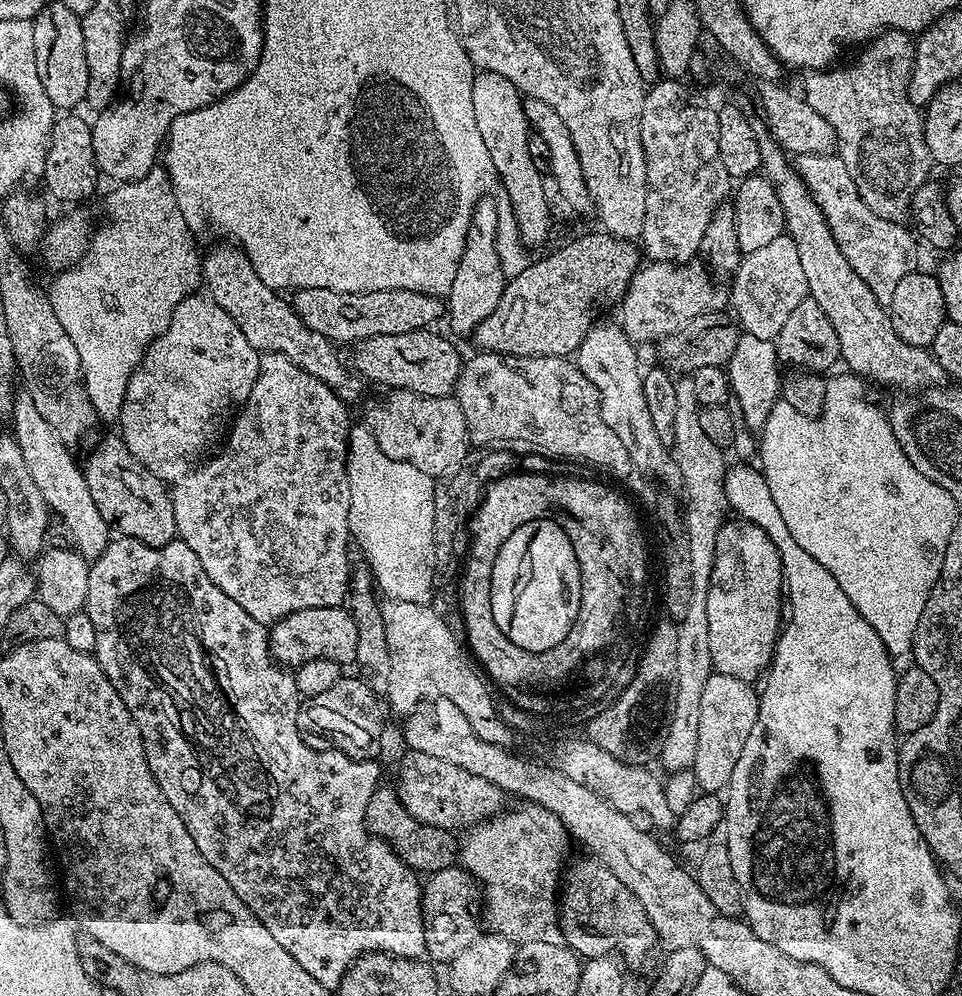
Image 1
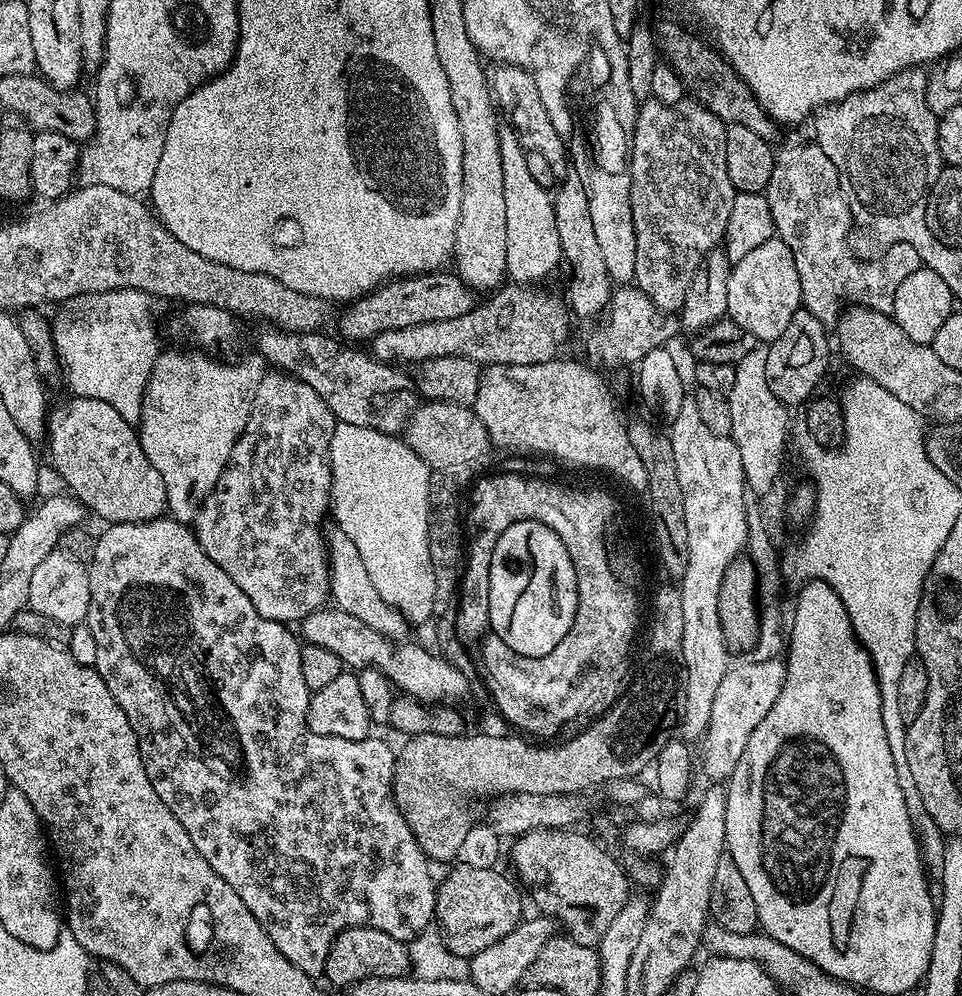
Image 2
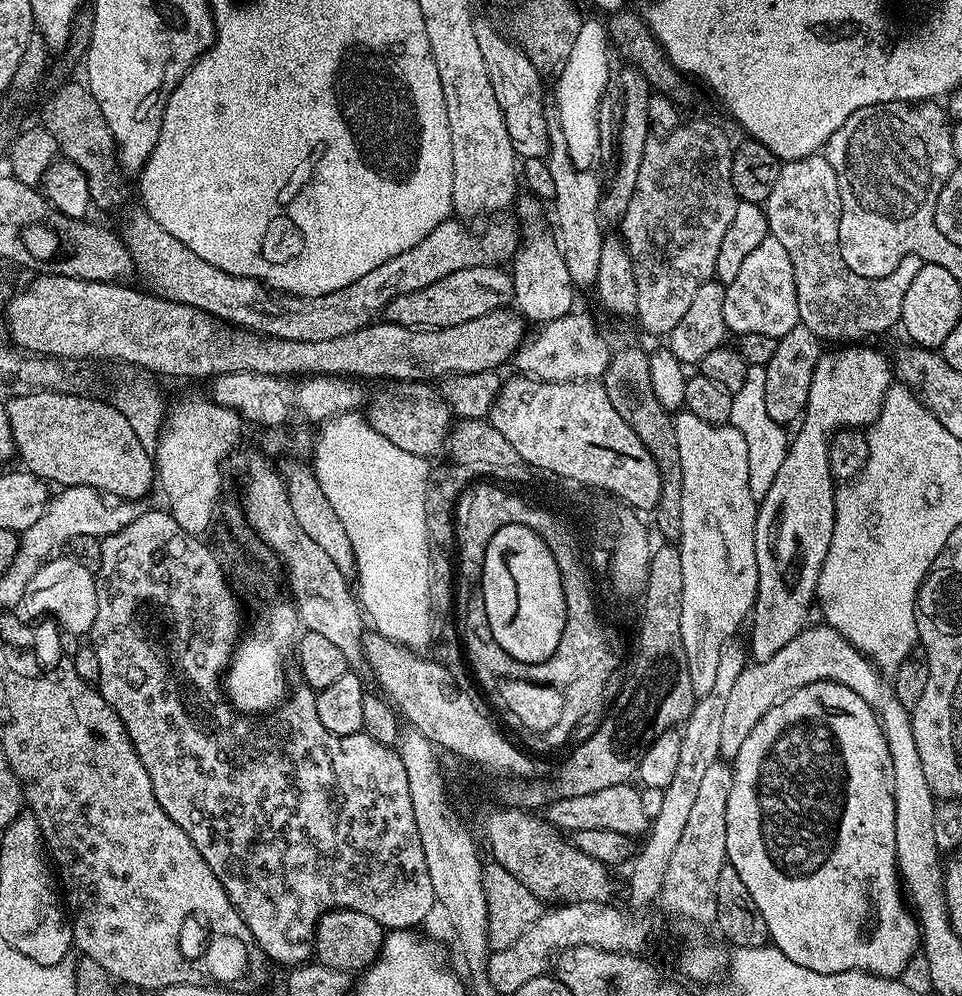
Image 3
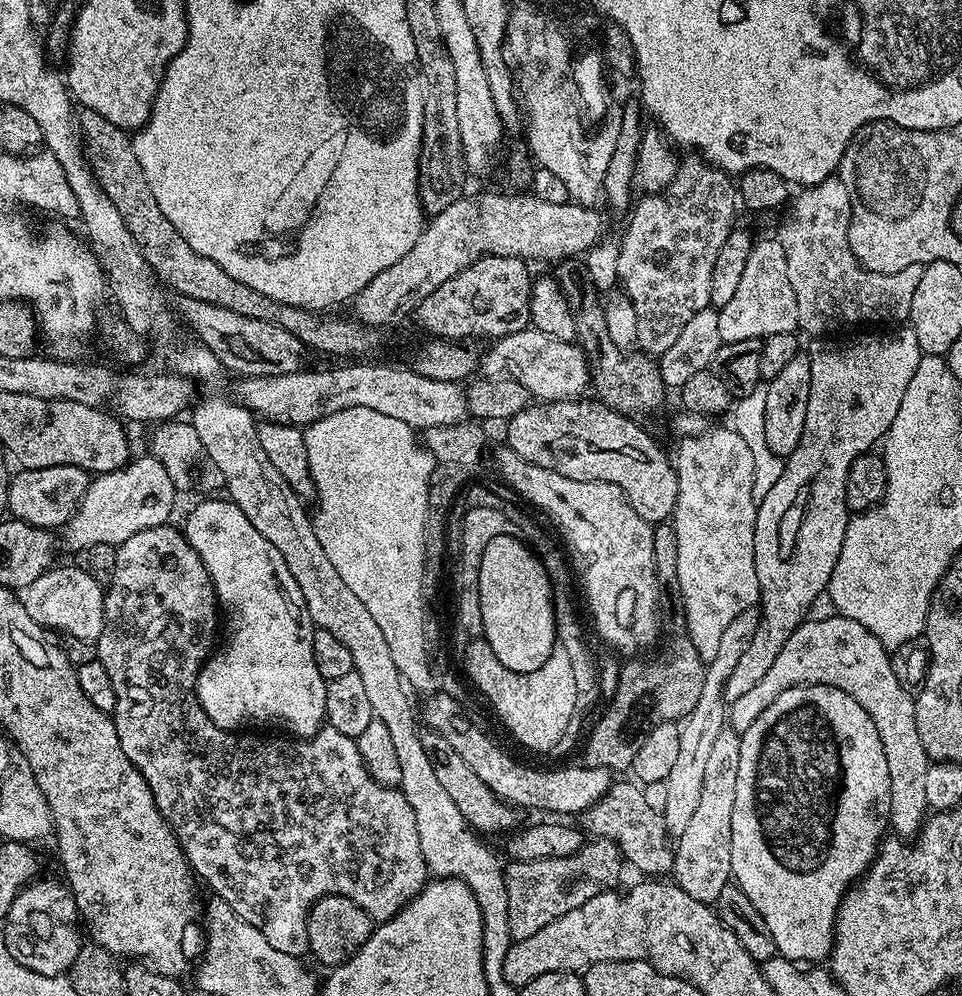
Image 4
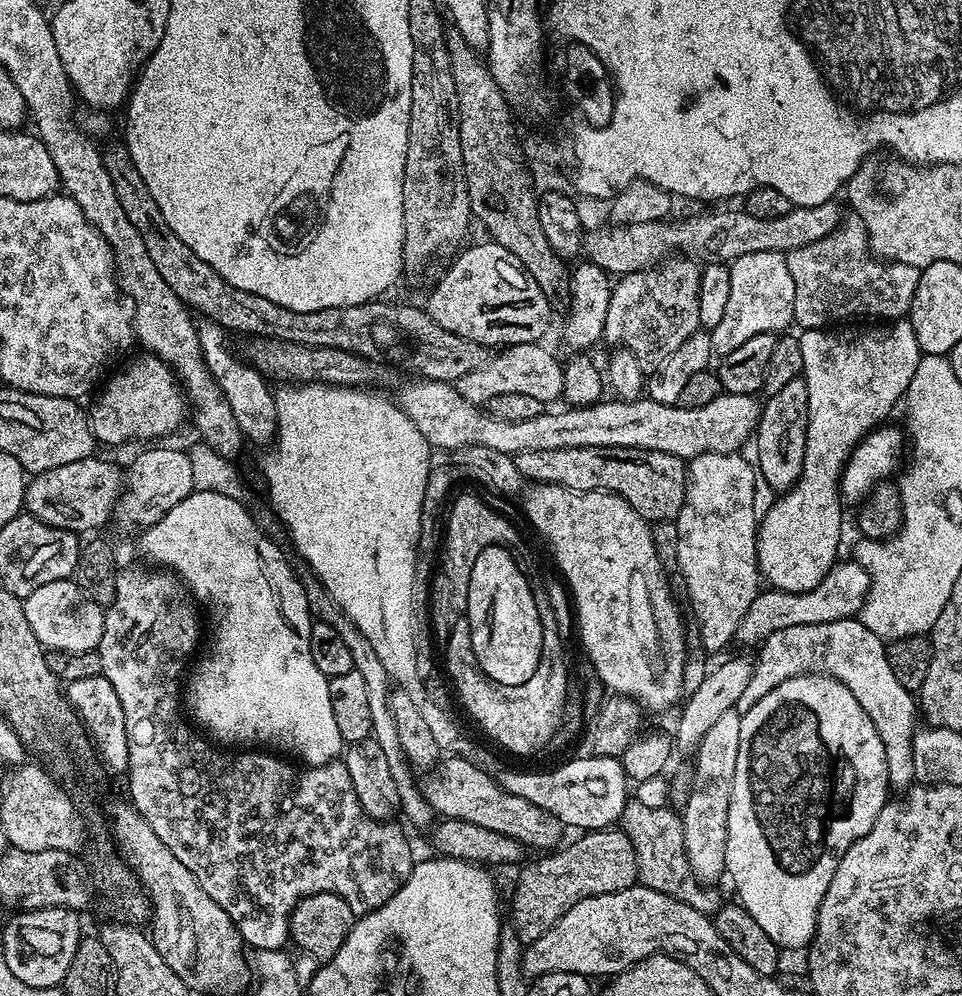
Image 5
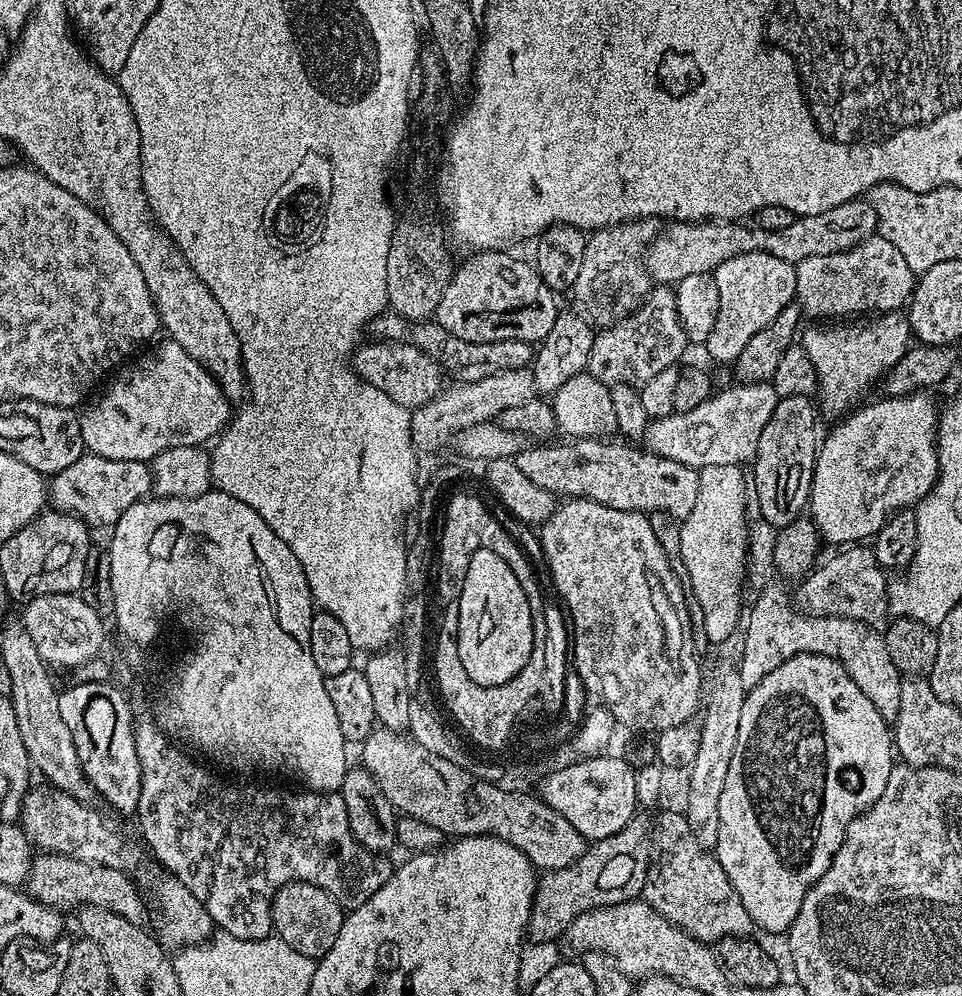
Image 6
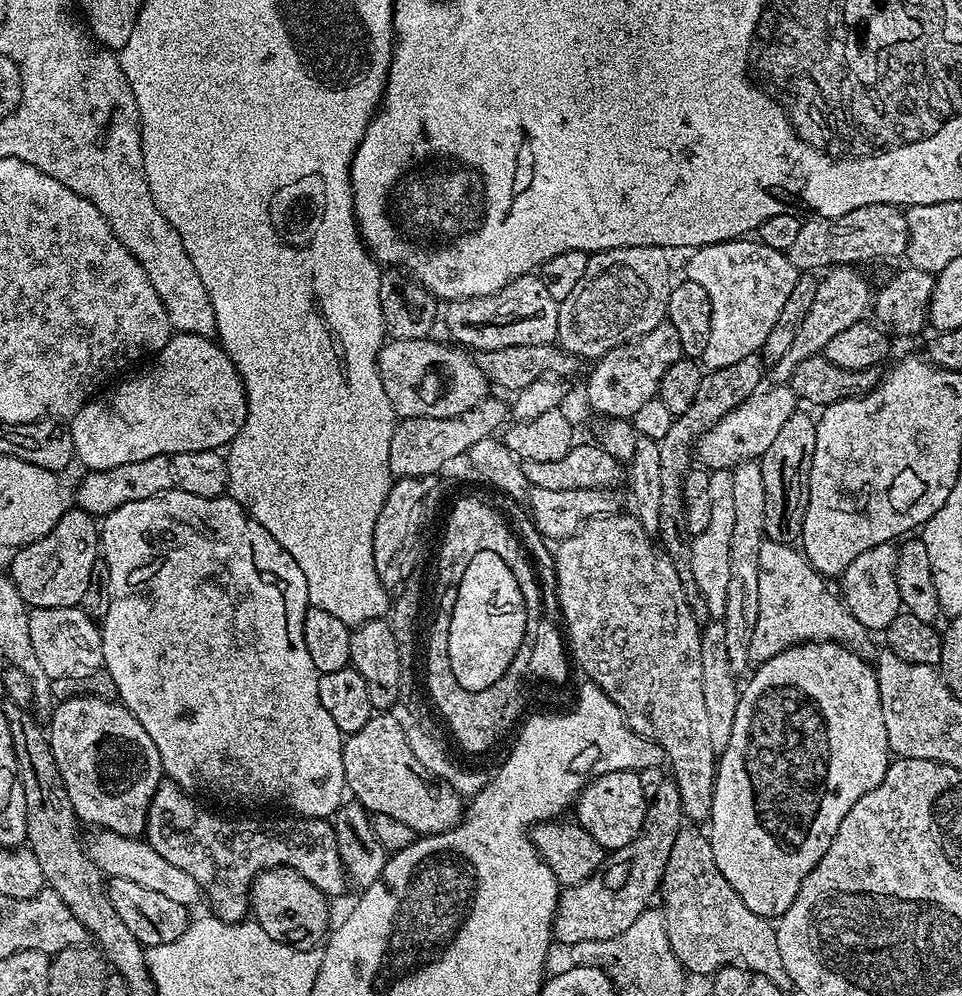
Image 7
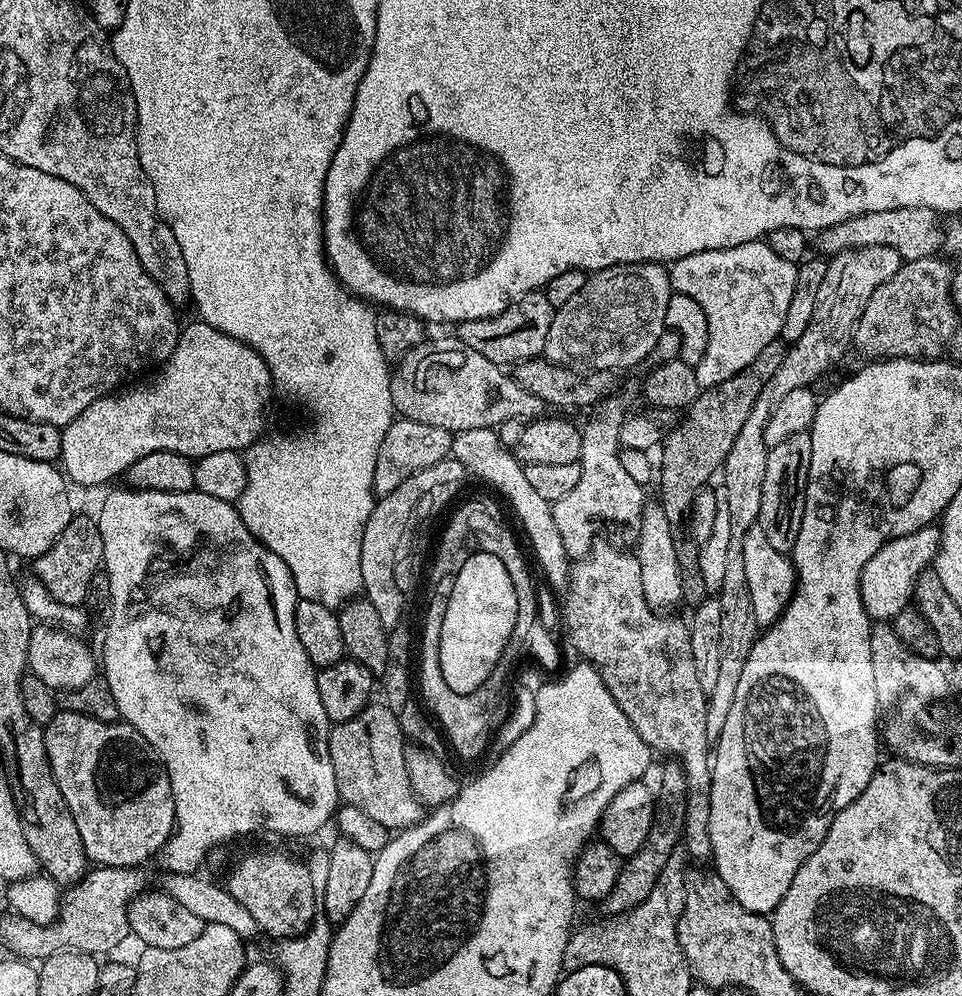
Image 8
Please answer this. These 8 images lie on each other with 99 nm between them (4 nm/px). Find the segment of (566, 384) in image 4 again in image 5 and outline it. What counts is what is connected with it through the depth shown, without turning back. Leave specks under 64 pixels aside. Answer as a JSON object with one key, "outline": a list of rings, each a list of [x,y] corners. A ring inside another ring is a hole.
{"outline":[[[543,343],[509,344],[493,355],[478,370],[470,374],[462,374],[454,382],[454,387],[466,402],[477,406],[487,405],[498,394],[530,394],[530,398],[538,398],[545,402],[560,400],[564,394],[564,364],[556,361],[544,349]]]}

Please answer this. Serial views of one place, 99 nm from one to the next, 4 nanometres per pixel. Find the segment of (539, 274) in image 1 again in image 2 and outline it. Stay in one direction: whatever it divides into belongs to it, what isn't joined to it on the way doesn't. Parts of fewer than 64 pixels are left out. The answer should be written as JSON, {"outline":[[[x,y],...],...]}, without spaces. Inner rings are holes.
{"outline":[[[512,282],[493,291],[488,304],[477,303],[472,311],[462,314],[462,318],[386,330],[370,341],[371,355],[381,363],[393,366],[418,366],[424,360],[447,356],[470,358],[481,366],[530,366],[557,359],[559,352],[556,351],[567,342],[573,317],[569,305],[561,297],[560,301],[548,292],[536,291],[540,290]]]}

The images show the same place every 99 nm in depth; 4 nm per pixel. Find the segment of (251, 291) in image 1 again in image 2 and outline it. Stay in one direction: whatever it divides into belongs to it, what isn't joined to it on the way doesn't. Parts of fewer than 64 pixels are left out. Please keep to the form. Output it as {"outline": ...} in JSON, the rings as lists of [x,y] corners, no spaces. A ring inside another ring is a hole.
{"outline":[[[268,326],[257,340],[257,353],[279,371],[294,375],[306,382],[323,398],[336,420],[341,424],[376,429],[397,435],[407,427],[419,407],[420,396],[415,381],[393,365],[383,364],[367,351],[344,348],[330,336],[319,332],[287,332]]]}

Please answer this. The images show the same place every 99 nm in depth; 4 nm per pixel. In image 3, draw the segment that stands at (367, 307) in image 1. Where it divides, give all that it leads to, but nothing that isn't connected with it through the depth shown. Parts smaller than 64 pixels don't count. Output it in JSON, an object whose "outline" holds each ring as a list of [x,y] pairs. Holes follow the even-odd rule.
{"outline":[[[483,264],[446,274],[446,278],[438,278],[438,282],[422,290],[398,294],[394,302],[384,307],[382,316],[389,324],[407,328],[445,328],[458,326],[458,322],[470,322],[470,318],[482,318],[482,314],[508,308],[512,303],[511,275],[503,267]]]}

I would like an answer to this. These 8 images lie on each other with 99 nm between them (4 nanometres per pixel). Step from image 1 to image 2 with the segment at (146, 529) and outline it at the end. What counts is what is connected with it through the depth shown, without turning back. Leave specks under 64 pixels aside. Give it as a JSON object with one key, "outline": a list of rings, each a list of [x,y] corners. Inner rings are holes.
{"outline":[[[72,396],[68,398],[65,404],[60,404],[51,409],[46,417],[46,445],[48,444],[48,456],[52,459],[52,468],[58,475],[64,479],[64,484],[69,493],[75,499],[84,505],[85,509],[97,512],[108,524],[125,524],[126,522],[146,522],[147,520],[159,520],[168,512],[168,503],[166,502],[166,482],[162,482],[162,474],[158,474],[158,470],[154,470],[154,466],[150,466],[150,458],[146,458],[146,450],[142,450],[140,445],[139,431],[130,422],[126,422],[126,418],[122,418],[122,414],[118,414],[118,410],[114,410],[114,406],[109,406],[106,402],[102,402],[98,398],[82,398],[81,396]]]}

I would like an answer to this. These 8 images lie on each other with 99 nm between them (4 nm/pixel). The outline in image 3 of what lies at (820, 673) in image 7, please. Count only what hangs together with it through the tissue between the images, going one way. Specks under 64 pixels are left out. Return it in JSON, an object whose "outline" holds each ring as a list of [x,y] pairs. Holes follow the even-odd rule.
{"outline":[[[819,680],[813,684],[807,684],[801,688],[796,688],[789,692],[783,700],[779,700],[762,718],[762,722],[758,722],[758,726],[754,726],[754,730],[750,730],[746,742],[742,742],[742,750],[738,750],[734,767],[734,786],[730,786],[730,802],[726,802],[726,850],[728,851],[728,863],[734,866],[734,870],[738,870],[738,874],[742,877],[742,882],[746,882],[746,890],[750,890],[750,898],[754,898],[754,903],[758,905],[758,910],[762,910],[762,918],[768,927],[768,934],[771,943],[778,950],[782,950],[782,954],[786,954],[786,958],[791,958],[793,962],[798,962],[798,966],[806,966],[809,970],[818,970],[818,974],[838,974],[846,970],[858,970],[859,972],[870,972],[873,976],[887,976],[896,978],[901,975],[900,971],[907,966],[912,960],[912,955],[917,955],[918,949],[922,944],[920,934],[920,926],[915,915],[910,911],[909,905],[900,897],[902,894],[902,881],[899,871],[896,867],[896,846],[894,844],[894,770],[890,762],[890,750],[886,738],[882,734],[882,726],[880,725],[880,717],[876,711],[866,702],[862,702],[862,698],[842,684],[835,684],[830,680]]]}

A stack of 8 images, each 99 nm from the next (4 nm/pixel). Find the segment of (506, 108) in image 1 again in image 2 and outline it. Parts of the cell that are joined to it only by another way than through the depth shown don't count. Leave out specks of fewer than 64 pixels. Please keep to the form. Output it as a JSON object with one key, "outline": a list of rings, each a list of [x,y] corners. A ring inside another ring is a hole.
{"outline":[[[504,126],[499,129],[500,141],[498,142],[498,148],[502,154],[502,195],[504,201],[506,201],[506,270],[508,271],[507,279],[517,284],[523,284],[525,286],[539,285],[539,280],[544,280],[556,267],[561,267],[562,257],[560,254],[560,239],[558,238],[558,222],[554,218],[554,206],[556,201],[553,193],[547,188],[538,186],[538,182],[530,174],[530,169],[526,167],[526,149],[520,144],[520,140],[516,137],[515,130],[511,126]]]}

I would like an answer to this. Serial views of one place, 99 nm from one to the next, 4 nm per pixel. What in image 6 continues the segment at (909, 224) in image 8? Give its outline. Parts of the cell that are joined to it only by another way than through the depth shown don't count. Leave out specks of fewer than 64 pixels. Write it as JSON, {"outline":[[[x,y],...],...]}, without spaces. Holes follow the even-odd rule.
{"outline":[[[867,199],[851,200],[842,206],[834,206],[834,210],[826,210],[826,214],[799,217],[786,230],[762,230],[749,226],[744,222],[730,220],[706,220],[703,222],[672,222],[661,231],[648,245],[642,259],[649,276],[653,281],[675,286],[679,280],[690,274],[715,273],[726,258],[738,258],[738,254],[765,252],[774,254],[774,258],[782,258],[795,266],[806,258],[838,254],[858,246],[868,240],[878,228],[874,210]]]}

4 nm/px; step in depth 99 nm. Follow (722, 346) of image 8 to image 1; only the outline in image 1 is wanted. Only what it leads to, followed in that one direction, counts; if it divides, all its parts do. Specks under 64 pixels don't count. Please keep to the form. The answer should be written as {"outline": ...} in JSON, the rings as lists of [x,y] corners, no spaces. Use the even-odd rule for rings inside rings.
{"outline":[[[787,234],[774,238],[774,242],[761,246],[759,250],[747,253],[730,280],[731,311],[736,311],[734,316],[739,327],[757,338],[775,341],[786,318],[790,318],[798,302],[807,296],[806,274],[798,259],[798,246]]]}

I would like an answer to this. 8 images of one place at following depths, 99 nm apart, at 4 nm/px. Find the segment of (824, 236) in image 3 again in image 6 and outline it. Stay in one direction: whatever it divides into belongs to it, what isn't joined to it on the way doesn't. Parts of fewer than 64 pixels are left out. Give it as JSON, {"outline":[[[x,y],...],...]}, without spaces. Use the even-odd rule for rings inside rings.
{"outline":[[[879,234],[845,252],[806,258],[794,267],[795,299],[805,317],[856,318],[861,314],[901,311],[911,301],[918,279],[917,273],[906,266],[902,253]]]}

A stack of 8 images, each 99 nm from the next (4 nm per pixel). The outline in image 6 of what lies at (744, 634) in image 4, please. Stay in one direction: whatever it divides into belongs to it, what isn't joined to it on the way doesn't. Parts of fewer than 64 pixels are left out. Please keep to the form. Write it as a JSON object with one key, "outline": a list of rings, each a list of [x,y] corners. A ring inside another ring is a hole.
{"outline":[[[848,546],[824,565],[813,567],[794,592],[799,611],[809,616],[841,616],[861,620],[863,624],[875,625],[876,620],[889,615],[888,586],[885,569],[876,561],[876,553],[868,546]]]}

